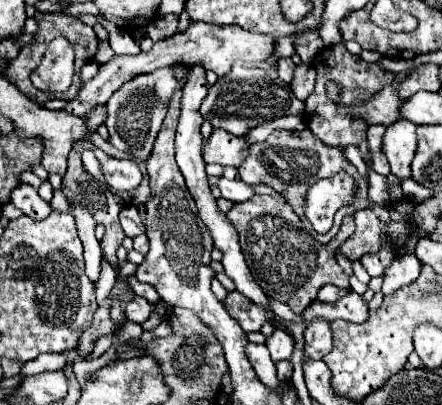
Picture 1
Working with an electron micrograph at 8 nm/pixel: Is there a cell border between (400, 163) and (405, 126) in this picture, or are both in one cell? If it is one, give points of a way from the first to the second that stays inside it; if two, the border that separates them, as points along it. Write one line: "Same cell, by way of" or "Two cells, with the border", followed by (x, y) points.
Same cell, by way of (399, 145)

